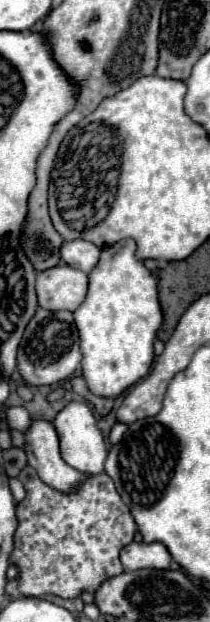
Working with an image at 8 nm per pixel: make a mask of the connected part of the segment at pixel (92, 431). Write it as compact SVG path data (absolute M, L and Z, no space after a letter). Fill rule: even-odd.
M78 401L66 403L66 407L54 417L52 425L54 425L58 439L60 439L62 459L70 467L74 467L82 473L88 473L88 475L96 475L96 473L104 471L104 459L106 459L108 451L106 451L106 445L104 445L104 437L96 427L94 415L92 415L92 411L88 409L86 403L78 403Z

